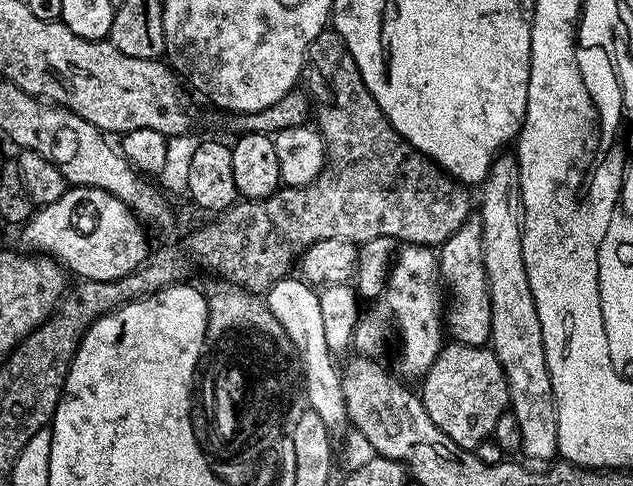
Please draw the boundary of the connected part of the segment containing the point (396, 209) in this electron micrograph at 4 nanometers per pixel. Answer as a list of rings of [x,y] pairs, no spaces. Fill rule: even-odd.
[[[326,30],[318,34],[315,42],[311,42],[309,54],[307,57],[307,80],[309,76],[309,88],[307,87],[307,95],[311,101],[312,111],[315,113],[315,127],[321,133],[323,142],[325,143],[325,165],[319,175],[314,178],[307,186],[299,186],[298,188],[286,188],[284,186],[277,189],[276,192],[269,196],[264,196],[261,200],[246,200],[226,208],[220,213],[210,224],[205,224],[202,228],[197,228],[185,240],[185,248],[189,251],[189,256],[197,264],[202,264],[209,272],[214,272],[214,277],[222,280],[228,280],[230,284],[237,284],[240,288],[245,288],[248,292],[265,294],[273,284],[279,282],[280,279],[288,277],[294,271],[295,265],[298,263],[301,253],[306,252],[311,246],[315,246],[315,242],[326,240],[327,238],[343,238],[354,242],[364,242],[371,238],[379,238],[380,236],[391,236],[394,241],[404,242],[405,244],[424,244],[426,246],[440,246],[444,244],[447,238],[451,238],[451,234],[455,234],[455,230],[459,230],[459,226],[463,226],[466,220],[470,219],[469,212],[469,192],[470,189],[466,185],[461,184],[458,180],[446,174],[442,168],[433,160],[427,159],[419,150],[415,150],[411,145],[399,135],[393,128],[393,123],[383,114],[383,110],[379,106],[379,102],[375,102],[375,98],[371,94],[371,90],[367,90],[367,86],[363,82],[363,78],[359,74],[359,70],[355,66],[355,58],[351,58],[351,54],[347,50],[347,46],[343,42],[343,38],[339,33]]]

